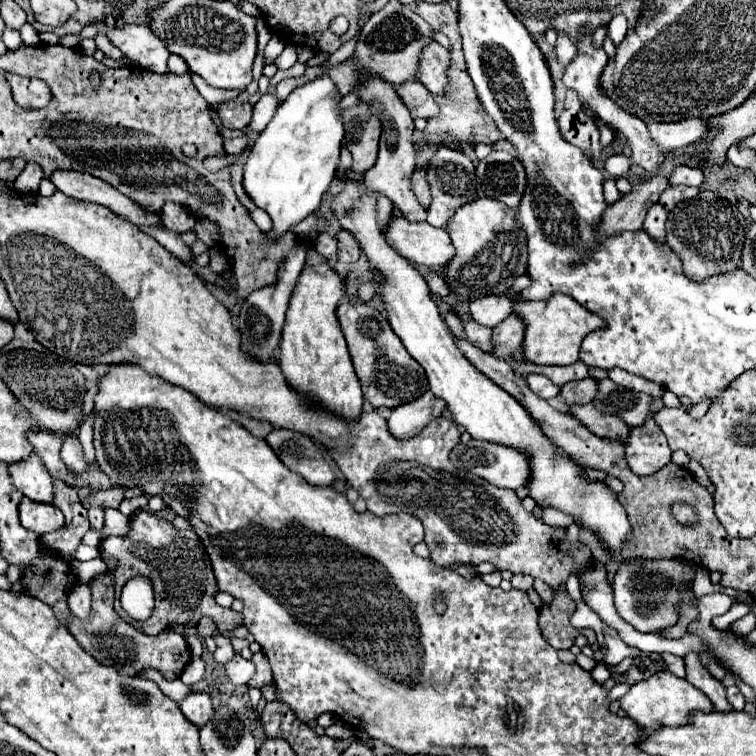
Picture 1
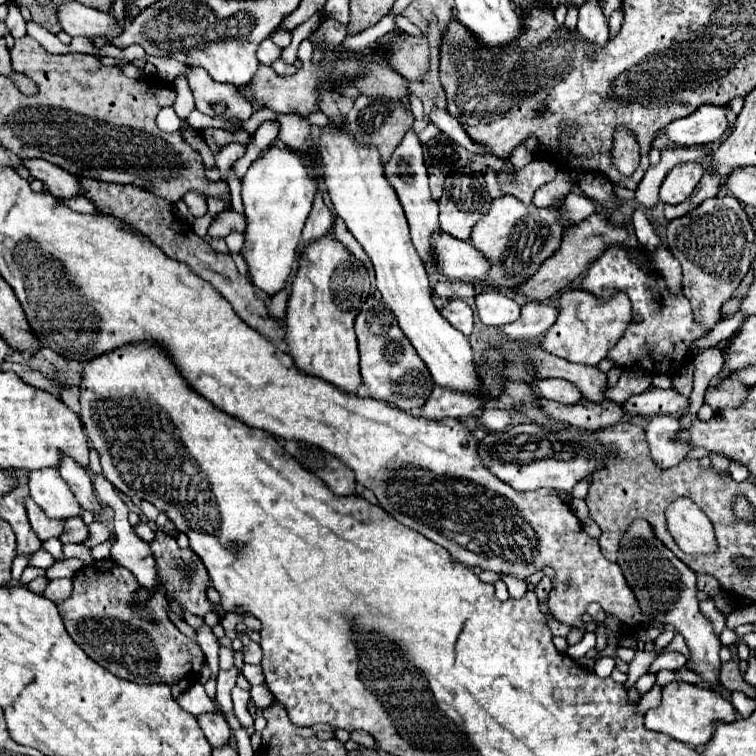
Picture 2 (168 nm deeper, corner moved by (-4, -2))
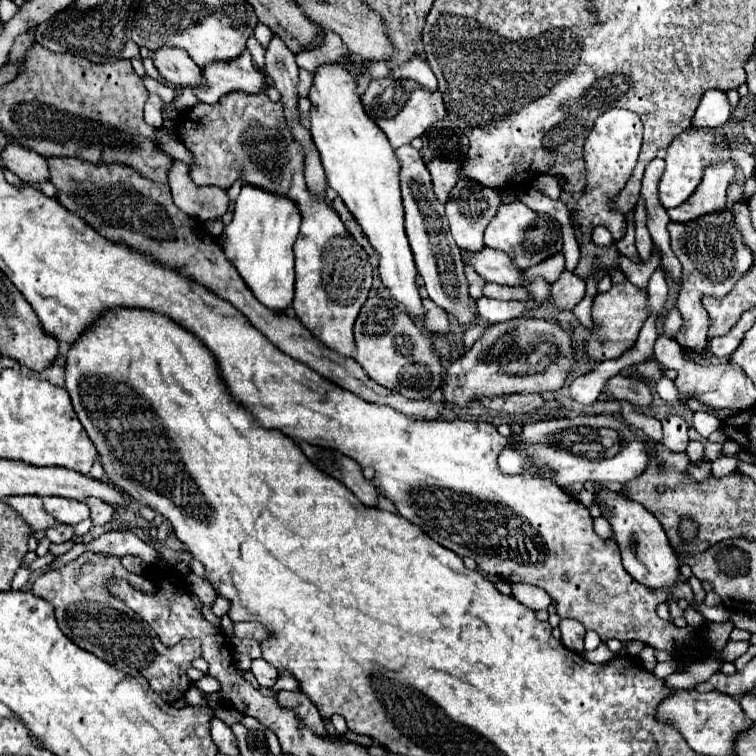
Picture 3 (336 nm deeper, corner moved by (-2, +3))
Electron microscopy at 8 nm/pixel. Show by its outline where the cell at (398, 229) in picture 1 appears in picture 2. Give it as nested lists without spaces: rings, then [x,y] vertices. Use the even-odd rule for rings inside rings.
[[[441,233],[435,235],[435,251],[437,251],[435,269],[441,275],[461,281],[475,281],[475,279],[485,281],[491,263],[469,241],[459,241],[453,239],[451,235]]]

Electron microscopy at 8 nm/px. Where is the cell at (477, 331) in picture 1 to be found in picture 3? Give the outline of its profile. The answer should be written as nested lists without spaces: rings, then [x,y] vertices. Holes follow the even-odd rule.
[[[617,374],[607,380],[603,392],[609,394],[611,400],[629,400],[637,408],[647,408],[651,404],[651,390],[639,378],[627,378]]]

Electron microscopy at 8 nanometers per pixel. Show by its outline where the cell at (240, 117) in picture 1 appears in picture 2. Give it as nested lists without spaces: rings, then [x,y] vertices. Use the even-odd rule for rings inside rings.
[[[189,67],[183,77],[187,79],[195,97],[195,105],[201,113],[221,117],[223,121],[229,119],[247,121],[251,117],[253,105],[245,103],[245,99],[237,95],[237,87],[213,81],[201,67]]]

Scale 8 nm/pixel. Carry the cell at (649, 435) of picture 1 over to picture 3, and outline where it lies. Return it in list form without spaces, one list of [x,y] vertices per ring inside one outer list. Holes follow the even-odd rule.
[[[667,416],[661,420],[663,424],[663,444],[671,452],[685,452],[689,438],[687,438],[687,422],[681,416]]]

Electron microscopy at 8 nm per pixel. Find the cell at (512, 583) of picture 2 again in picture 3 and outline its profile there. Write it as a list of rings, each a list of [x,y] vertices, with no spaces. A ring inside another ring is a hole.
[[[511,584],[511,590],[513,590],[513,596],[521,604],[529,606],[531,610],[547,610],[551,604],[549,594],[545,590],[531,586],[531,584]]]

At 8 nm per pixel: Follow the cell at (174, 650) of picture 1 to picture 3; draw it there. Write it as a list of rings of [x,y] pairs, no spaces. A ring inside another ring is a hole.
[[[83,552],[77,560],[69,562],[61,570],[49,570],[37,576],[31,590],[33,594],[47,598],[53,604],[59,628],[67,638],[71,638],[83,650],[115,666],[117,670],[129,676],[147,678],[151,688],[165,702],[173,704],[175,700],[183,698],[191,686],[187,670],[191,668],[191,662],[201,656],[201,642],[181,640],[177,646],[163,646],[159,636],[151,630],[151,626],[147,626],[147,622],[143,622],[143,618],[139,618],[139,614],[131,612],[123,600],[113,598],[107,586],[107,582],[113,578],[127,580],[135,590],[139,588],[141,592],[157,594],[155,584],[149,578],[125,570],[117,556],[95,552]]]

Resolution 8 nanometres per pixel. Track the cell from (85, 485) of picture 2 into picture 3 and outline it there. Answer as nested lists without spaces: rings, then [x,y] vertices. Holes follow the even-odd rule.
[[[87,498],[85,502],[91,510],[91,520],[95,526],[105,526],[111,518],[113,518],[113,512],[115,508],[103,500],[97,500],[97,498]]]

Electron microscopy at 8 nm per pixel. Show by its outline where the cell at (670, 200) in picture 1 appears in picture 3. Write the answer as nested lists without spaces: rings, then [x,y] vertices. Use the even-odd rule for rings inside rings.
[[[731,160],[719,162],[719,166],[709,166],[703,172],[703,182],[699,184],[699,190],[695,190],[695,194],[691,194],[691,198],[687,198],[687,202],[683,202],[681,206],[667,210],[671,220],[687,222],[703,214],[723,210],[727,202],[725,200],[727,184],[731,184],[731,176],[735,176],[735,172],[737,168]]]

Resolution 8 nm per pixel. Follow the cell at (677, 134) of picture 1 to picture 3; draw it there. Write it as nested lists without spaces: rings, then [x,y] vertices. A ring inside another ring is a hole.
[[[707,90],[701,98],[701,104],[691,120],[691,130],[697,128],[707,128],[707,130],[717,130],[721,128],[731,116],[731,106],[727,102],[725,92],[721,90]]]

